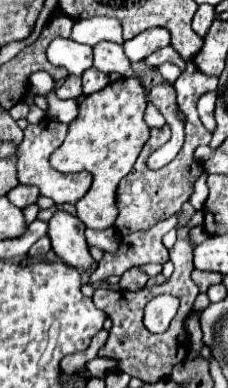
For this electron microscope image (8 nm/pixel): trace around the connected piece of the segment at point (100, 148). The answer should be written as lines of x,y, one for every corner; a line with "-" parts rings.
120,78
100,92
86,96
80,104
80,116
70,124
64,144
52,154
50,164
60,172
88,170
94,182
88,194
76,204
78,218
94,230
106,230
116,220
116,186
124,176
130,174
142,146
150,138
150,128
144,122
146,96
140,80

